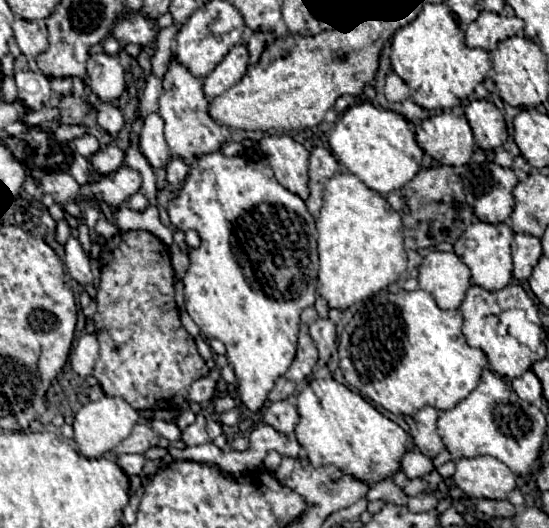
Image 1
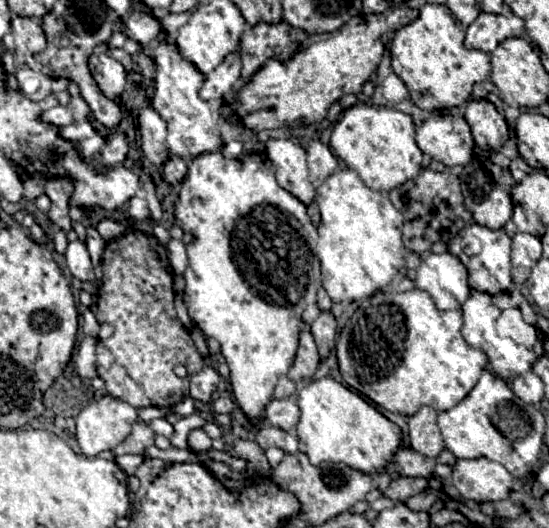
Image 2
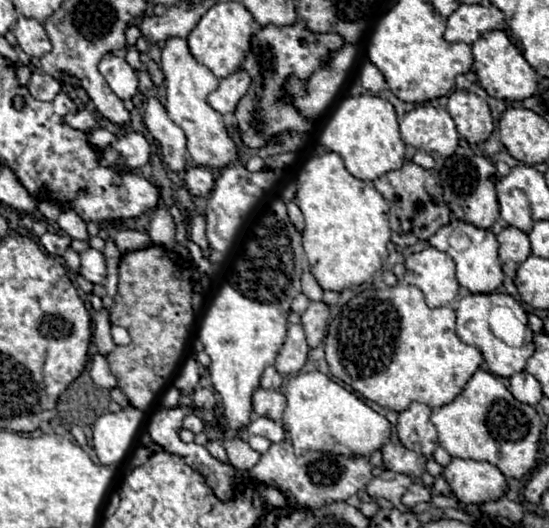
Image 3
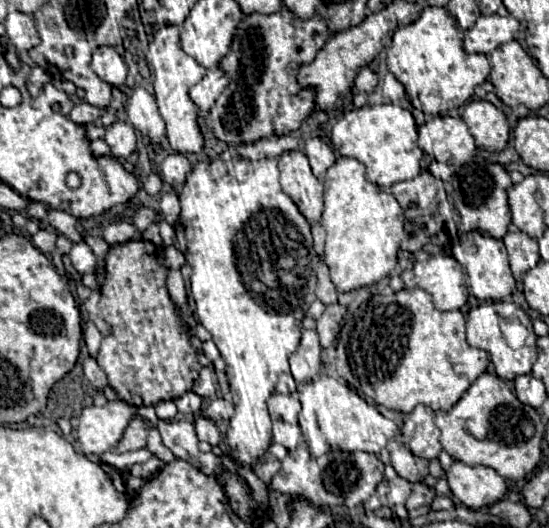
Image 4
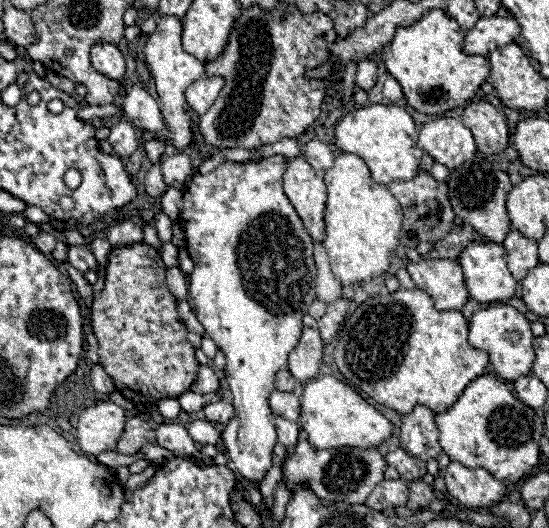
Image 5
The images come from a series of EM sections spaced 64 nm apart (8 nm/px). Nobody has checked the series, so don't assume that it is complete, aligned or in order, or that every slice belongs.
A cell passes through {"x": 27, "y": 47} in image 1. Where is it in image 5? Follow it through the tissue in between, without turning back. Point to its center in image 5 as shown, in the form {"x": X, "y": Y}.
{"x": 19, "y": 29}

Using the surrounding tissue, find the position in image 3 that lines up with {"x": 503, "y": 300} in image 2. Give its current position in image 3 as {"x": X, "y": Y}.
{"x": 494, "y": 295}

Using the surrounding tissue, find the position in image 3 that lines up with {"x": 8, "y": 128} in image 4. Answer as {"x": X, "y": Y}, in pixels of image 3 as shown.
{"x": 17, "y": 132}

